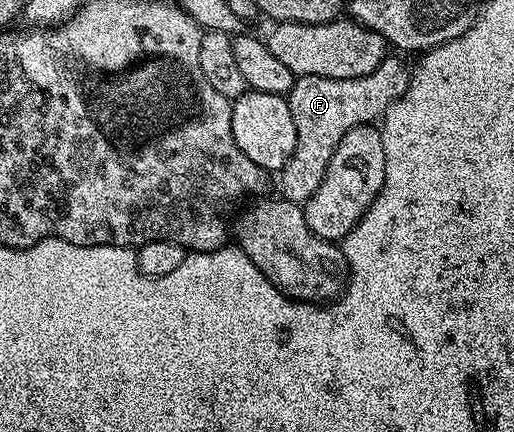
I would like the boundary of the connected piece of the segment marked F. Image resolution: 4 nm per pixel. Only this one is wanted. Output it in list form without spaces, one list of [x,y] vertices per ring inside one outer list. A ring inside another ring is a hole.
[[[387,57],[379,69],[358,79],[328,79],[314,75],[294,78],[287,98],[291,117],[295,121],[297,140],[287,165],[279,172],[280,198],[287,203],[304,205],[311,193],[319,189],[323,173],[327,173],[327,165],[339,141],[343,141],[351,128],[380,120],[389,106],[408,89],[410,74],[410,68],[407,63],[405,67],[403,60]]]

